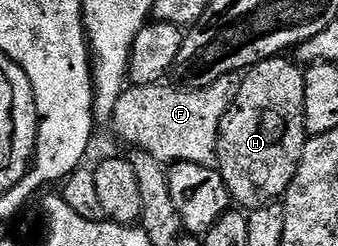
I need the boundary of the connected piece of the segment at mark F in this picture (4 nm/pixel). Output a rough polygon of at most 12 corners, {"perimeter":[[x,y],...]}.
{"perimeter":[[242,75],[130,85],[111,129],[160,162],[213,166]]}

